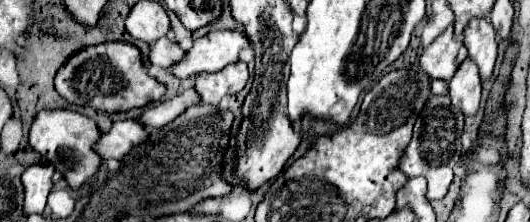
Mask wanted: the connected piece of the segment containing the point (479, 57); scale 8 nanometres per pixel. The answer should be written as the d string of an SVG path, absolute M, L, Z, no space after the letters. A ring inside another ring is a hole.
M475 18L463 30L465 46L469 50L469 58L477 62L481 70L481 80L487 80L493 74L493 66L497 60L497 40L495 30L489 18Z

